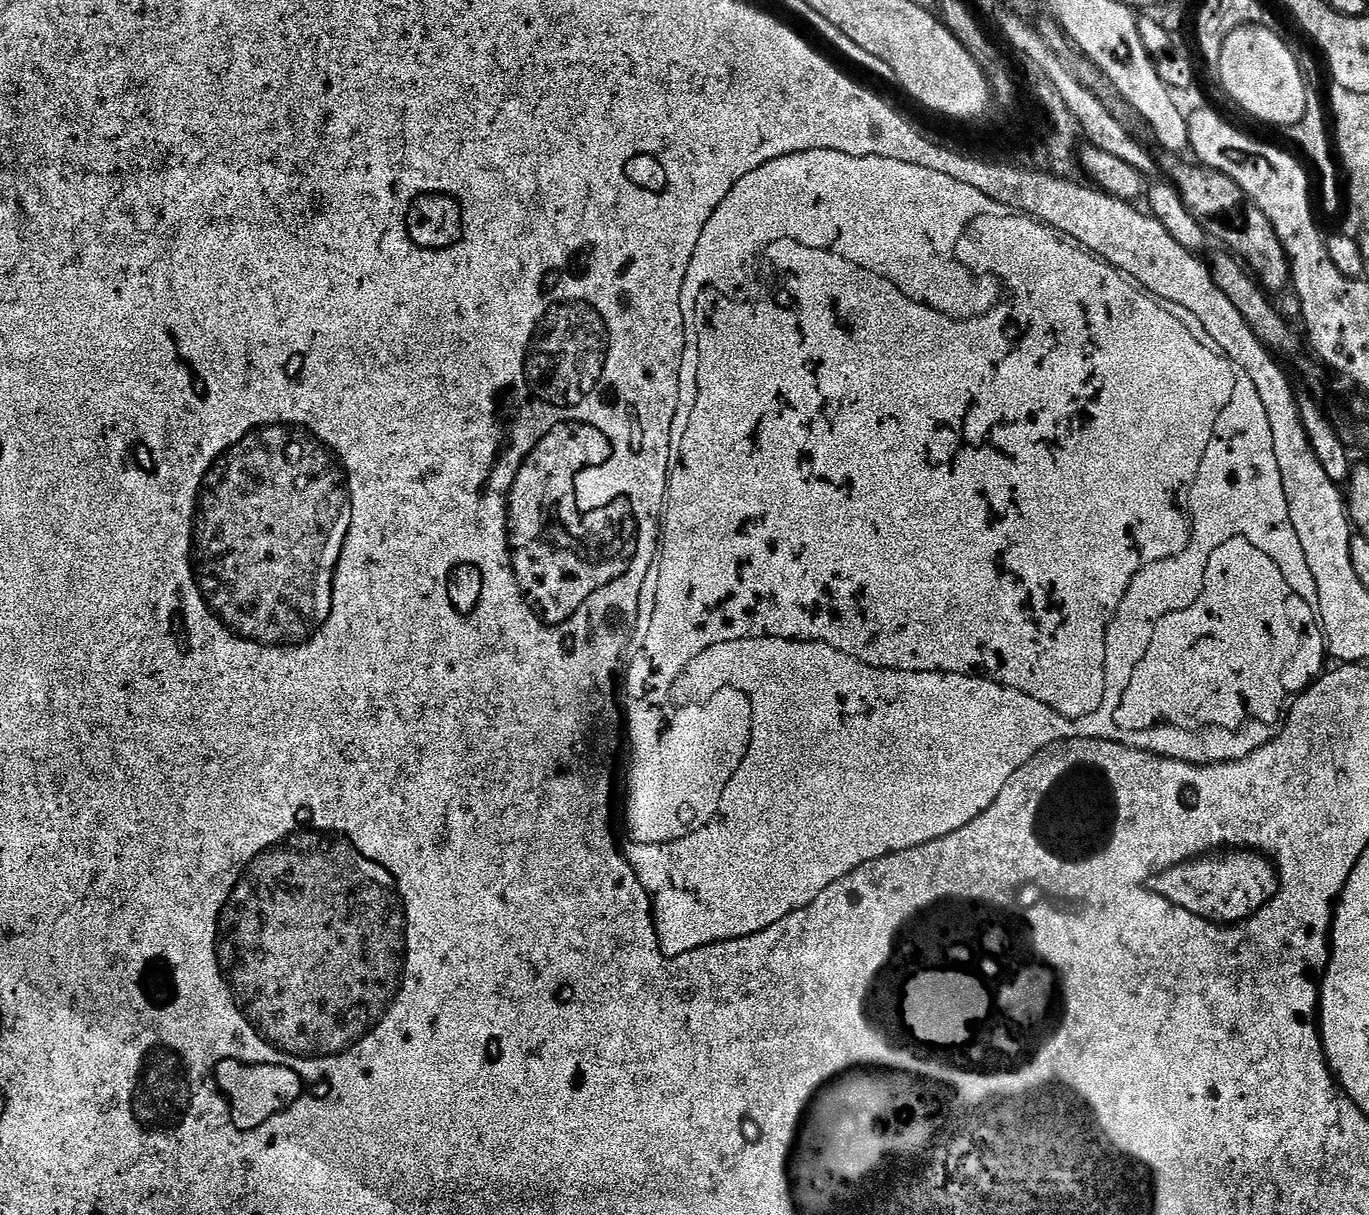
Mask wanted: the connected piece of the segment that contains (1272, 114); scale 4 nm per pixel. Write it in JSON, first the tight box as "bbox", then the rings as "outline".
{"bbox":[1220,24,1310,124],"outline":[[[1248,24],[1234,30],[1226,38],[1220,55],[1220,84],[1228,96],[1244,112],[1249,112],[1264,124],[1297,124],[1306,114],[1306,98],[1310,88],[1304,85],[1300,64],[1288,44],[1273,29],[1258,24]]]}

